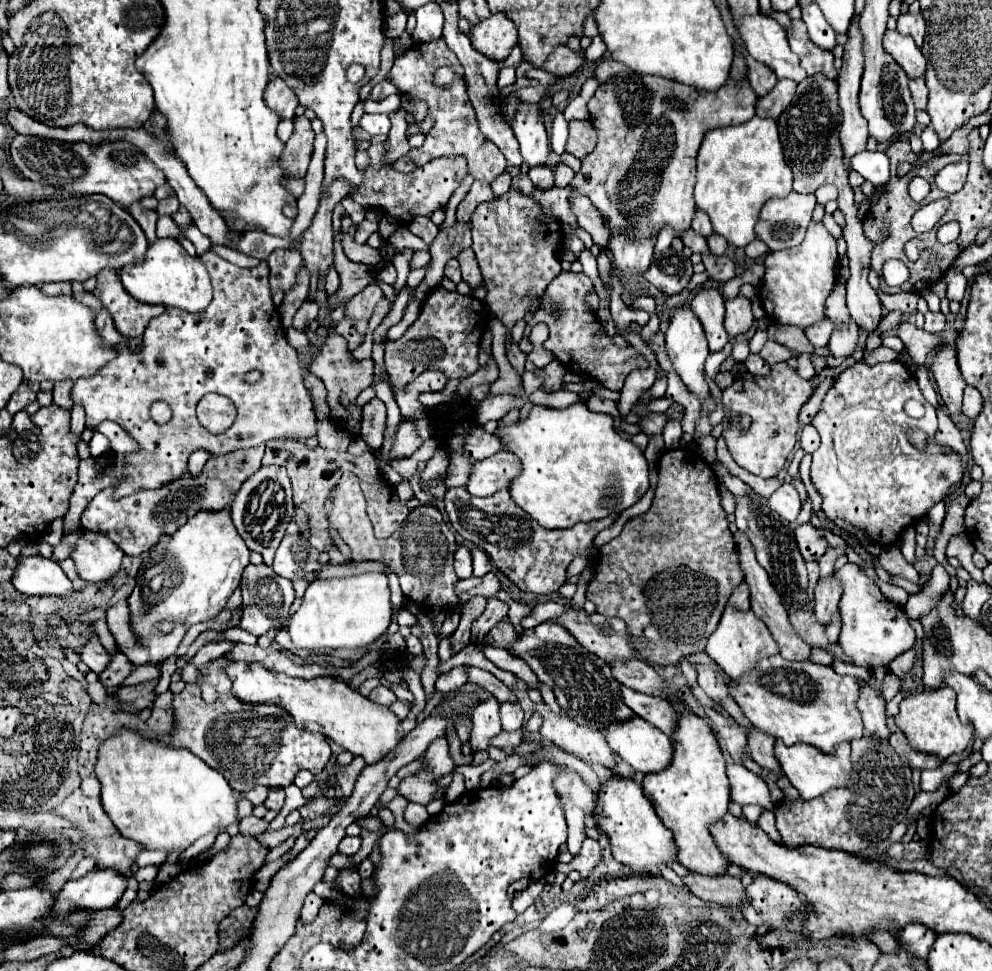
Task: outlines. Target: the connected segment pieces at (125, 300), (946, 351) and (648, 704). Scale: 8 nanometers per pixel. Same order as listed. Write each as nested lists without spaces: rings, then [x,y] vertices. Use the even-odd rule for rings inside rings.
[[[115,269],[99,271],[93,295],[103,303],[103,307],[113,317],[115,329],[125,337],[141,337],[149,321],[165,311],[165,307],[161,305],[139,303],[137,299],[133,299],[121,285]]]
[[[945,345],[937,351],[933,365],[931,365],[939,395],[947,407],[949,413],[959,413],[961,411],[961,399],[963,399],[963,389],[965,381],[959,373],[959,365],[955,359],[955,349],[951,345]]]
[[[621,685],[621,699],[635,715],[643,717],[645,721],[659,727],[665,735],[673,737],[673,731],[677,727],[677,715],[669,699],[641,695],[639,691],[633,691],[625,685]]]

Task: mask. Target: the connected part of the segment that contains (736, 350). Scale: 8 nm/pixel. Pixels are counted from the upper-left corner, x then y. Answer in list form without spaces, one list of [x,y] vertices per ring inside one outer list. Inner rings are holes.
[[[737,339],[737,343],[733,345],[733,353],[731,353],[731,357],[735,359],[735,361],[745,361],[747,359],[747,355],[749,355],[749,339]]]

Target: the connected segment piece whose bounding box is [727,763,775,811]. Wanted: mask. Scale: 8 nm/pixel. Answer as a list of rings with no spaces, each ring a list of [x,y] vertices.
[[[733,763],[727,767],[727,777],[731,783],[731,799],[735,803],[761,805],[763,809],[773,811],[775,803],[769,797],[769,787],[763,779],[757,779],[751,771],[747,771],[741,763]]]

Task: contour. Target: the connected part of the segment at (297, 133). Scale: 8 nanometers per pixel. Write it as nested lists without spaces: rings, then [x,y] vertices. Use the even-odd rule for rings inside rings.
[[[295,117],[293,125],[295,125],[293,135],[285,143],[285,151],[281,155],[281,167],[283,167],[283,175],[301,179],[305,177],[307,167],[309,167],[315,133],[307,117]]]

